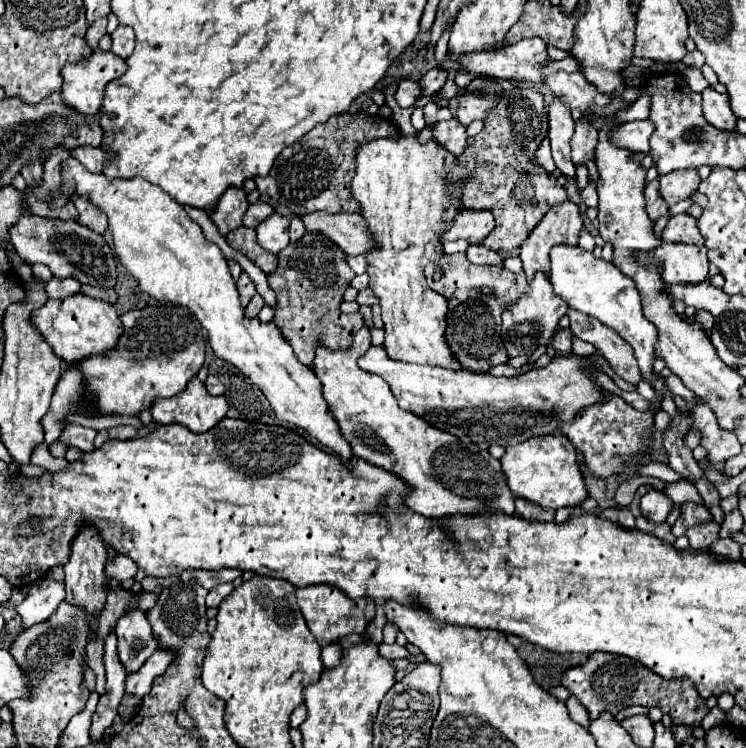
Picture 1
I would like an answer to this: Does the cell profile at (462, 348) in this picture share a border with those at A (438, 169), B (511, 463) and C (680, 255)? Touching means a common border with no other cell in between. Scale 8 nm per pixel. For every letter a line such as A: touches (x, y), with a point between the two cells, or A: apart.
A: touches (447, 306)
B: apart
C: apart

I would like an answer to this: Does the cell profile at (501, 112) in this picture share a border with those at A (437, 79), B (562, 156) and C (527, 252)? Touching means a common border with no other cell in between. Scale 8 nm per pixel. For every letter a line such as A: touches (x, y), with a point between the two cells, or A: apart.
A: apart
B: touches (548, 122)
C: touches (539, 221)

